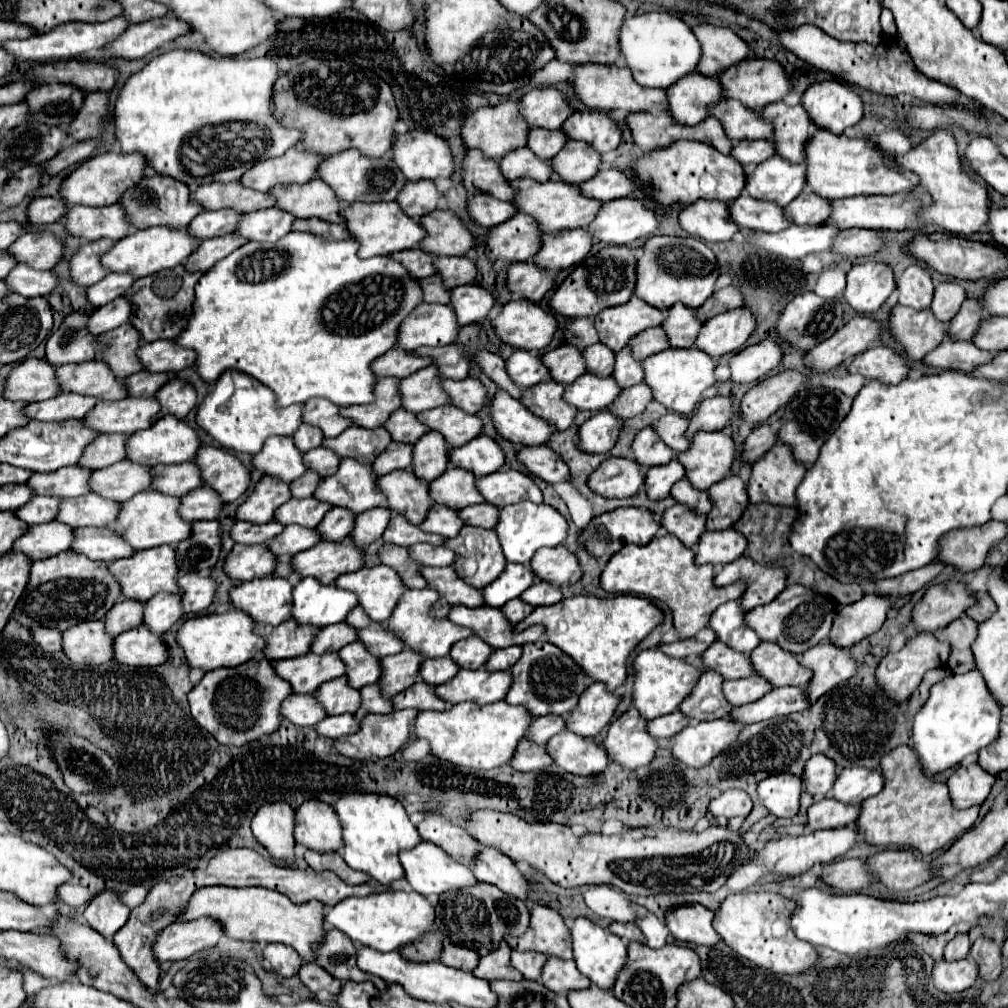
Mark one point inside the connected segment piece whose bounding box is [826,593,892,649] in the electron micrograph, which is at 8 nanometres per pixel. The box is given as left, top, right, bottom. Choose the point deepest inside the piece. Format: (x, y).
(854, 622)

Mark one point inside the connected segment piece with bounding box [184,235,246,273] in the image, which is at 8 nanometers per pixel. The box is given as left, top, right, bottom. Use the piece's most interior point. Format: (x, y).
(208, 252)

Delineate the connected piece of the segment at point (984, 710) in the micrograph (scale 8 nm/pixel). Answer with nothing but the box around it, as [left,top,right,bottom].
[912,671,1000,775]

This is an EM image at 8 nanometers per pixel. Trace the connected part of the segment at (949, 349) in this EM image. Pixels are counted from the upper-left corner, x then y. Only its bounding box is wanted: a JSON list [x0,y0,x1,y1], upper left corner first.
[922,339,994,373]

